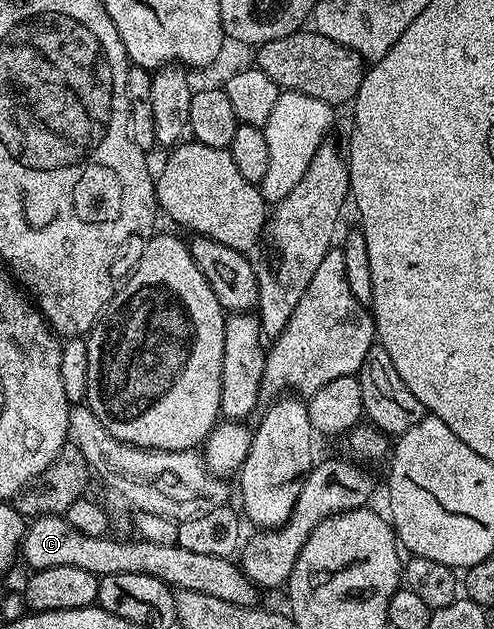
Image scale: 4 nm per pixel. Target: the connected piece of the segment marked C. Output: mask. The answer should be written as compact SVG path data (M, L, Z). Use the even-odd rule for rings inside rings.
M55 513L36 515L33 518L33 521L30 521L30 524L24 530L24 540L20 543L19 551L19 556L22 561L29 565L29 570L35 571L46 567L82 567L82 571L90 571L99 578L106 575L149 573L165 581L165 583L172 586L173 590L193 589L194 591L202 591L206 595L214 595L214 599L222 599L230 603L251 606L257 604L256 593L258 594L258 586L244 574L243 569L240 568L235 560L219 557L218 555L194 555L194 551L186 551L186 547L177 544L163 545L162 543L150 543L143 539L119 541L115 535L106 537L82 535L82 531L77 531L74 527L70 527L67 516Z

